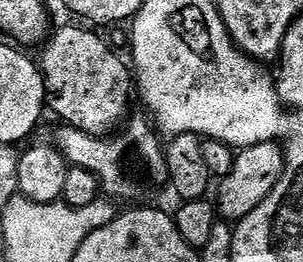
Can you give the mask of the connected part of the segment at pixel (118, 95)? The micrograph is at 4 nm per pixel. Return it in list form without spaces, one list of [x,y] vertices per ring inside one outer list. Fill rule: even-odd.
[[[75,25],[57,29],[48,36],[42,46],[44,49],[41,72],[47,88],[47,105],[50,112],[52,109],[60,117],[58,120],[62,124],[93,133],[96,137],[114,134],[128,120],[127,108],[131,105],[131,93],[133,97],[133,73],[128,62],[123,62],[97,34],[90,33],[87,29],[78,29]]]

